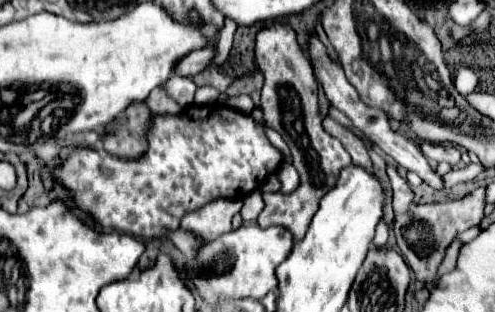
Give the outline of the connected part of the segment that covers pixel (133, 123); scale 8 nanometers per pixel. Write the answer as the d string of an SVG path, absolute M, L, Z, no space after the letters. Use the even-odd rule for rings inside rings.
M131 105L125 115L127 121L115 119L109 125L113 133L103 137L103 149L119 159L139 159L147 151L147 131L153 115L147 105Z

